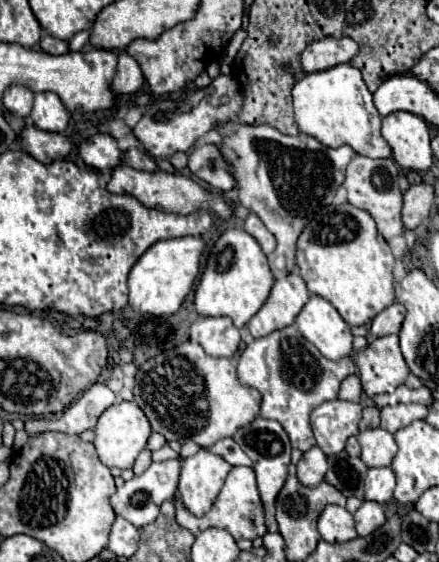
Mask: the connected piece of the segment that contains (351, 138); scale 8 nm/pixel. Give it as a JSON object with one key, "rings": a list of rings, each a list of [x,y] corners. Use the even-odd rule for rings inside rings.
{"rings":[[[341,63],[325,71],[303,71],[303,75],[295,79],[299,79],[293,85],[295,123],[301,133],[307,133],[333,149],[351,145],[355,153],[365,157],[391,157],[391,149],[381,137],[381,115],[373,105],[373,95],[365,87],[359,69],[349,63]]]}

